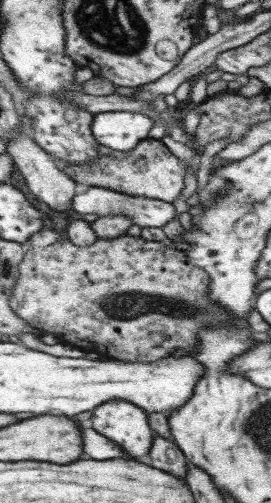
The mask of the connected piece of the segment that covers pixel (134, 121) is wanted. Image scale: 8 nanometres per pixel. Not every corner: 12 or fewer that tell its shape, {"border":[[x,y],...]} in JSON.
{"border":[[117,110],[95,114],[100,145],[131,151],[147,138],[153,119]]}

